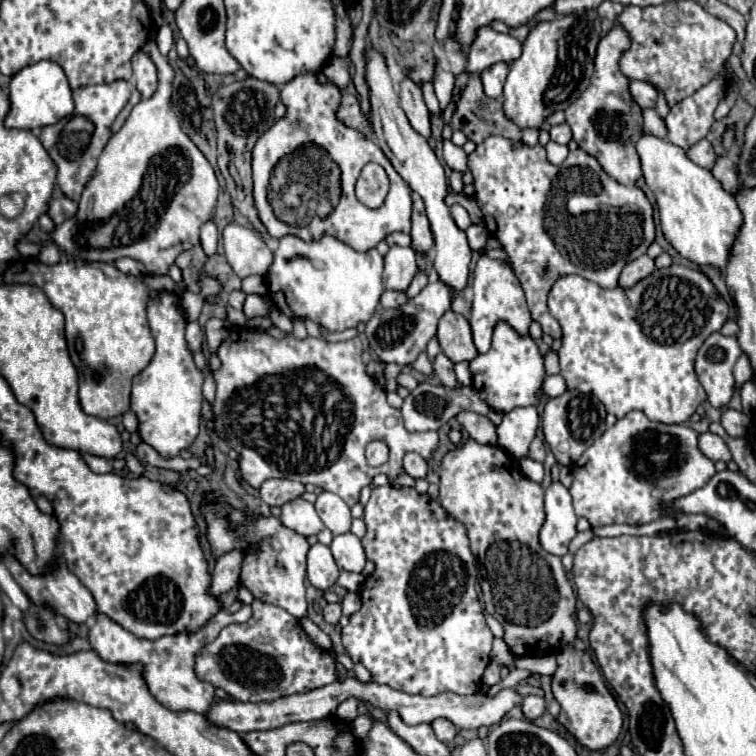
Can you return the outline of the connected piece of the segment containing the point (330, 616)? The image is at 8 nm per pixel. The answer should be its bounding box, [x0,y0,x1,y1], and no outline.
[323,602,341,624]

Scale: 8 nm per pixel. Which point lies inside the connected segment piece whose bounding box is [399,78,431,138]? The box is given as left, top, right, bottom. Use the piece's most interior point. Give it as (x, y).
(411, 97)

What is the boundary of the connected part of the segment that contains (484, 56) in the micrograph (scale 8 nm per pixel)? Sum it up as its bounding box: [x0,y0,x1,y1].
[467,26,521,74]

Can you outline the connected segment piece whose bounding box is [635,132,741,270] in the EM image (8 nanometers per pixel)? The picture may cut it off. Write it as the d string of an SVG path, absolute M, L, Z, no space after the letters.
M643 132L635 144L635 150L641 160L641 170L645 184L651 188L657 208L659 208L659 222L665 238L673 244L673 248L687 260L695 264L709 264L719 270L723 270L723 262L727 262L727 250L731 250L731 242L735 240L735 230L739 230L741 214L735 198L721 186L719 180L713 178L713 174L701 166L697 166L693 160L689 160L687 150L679 148L665 138L657 138L653 134Z

